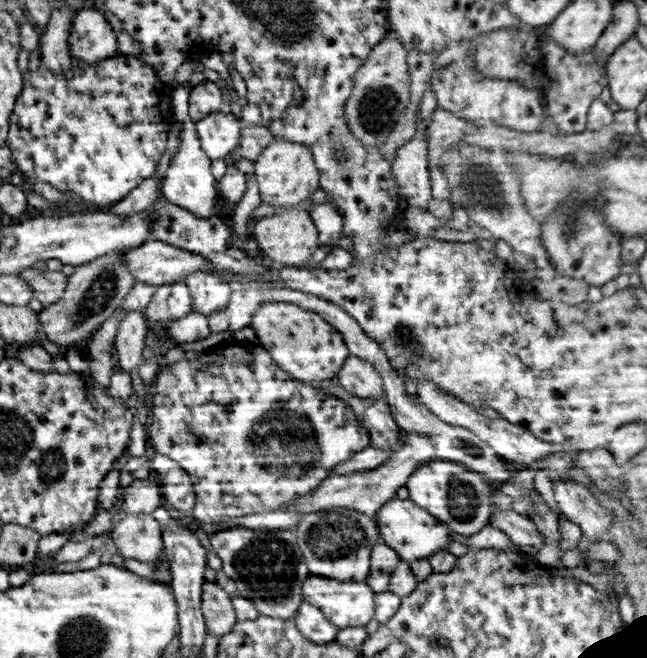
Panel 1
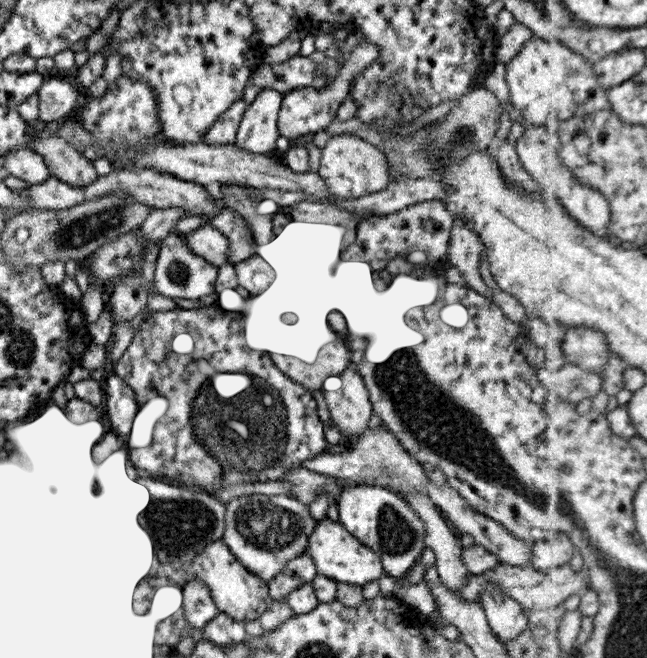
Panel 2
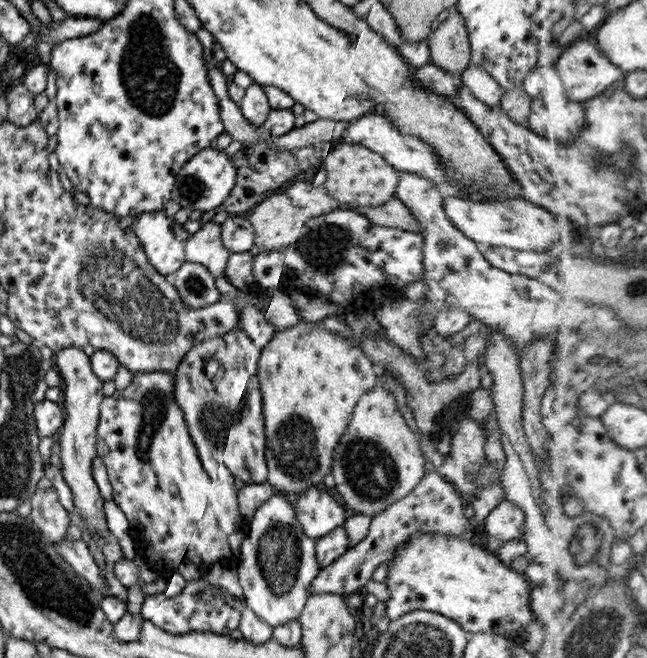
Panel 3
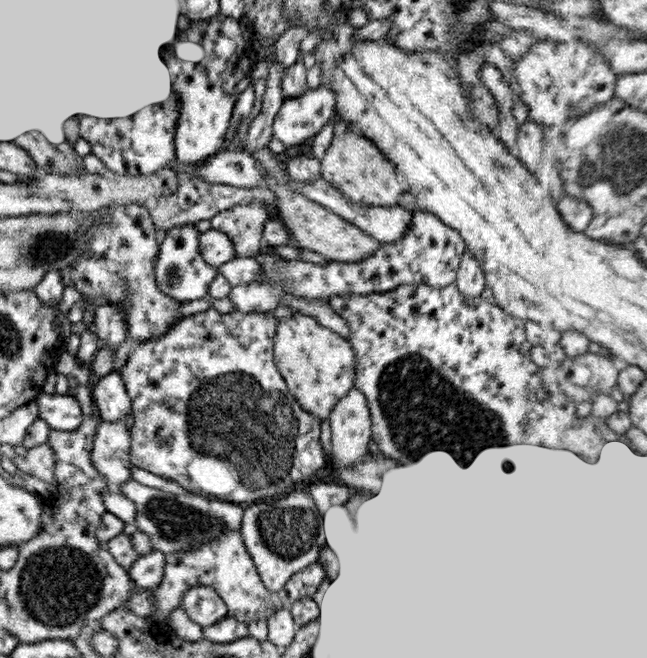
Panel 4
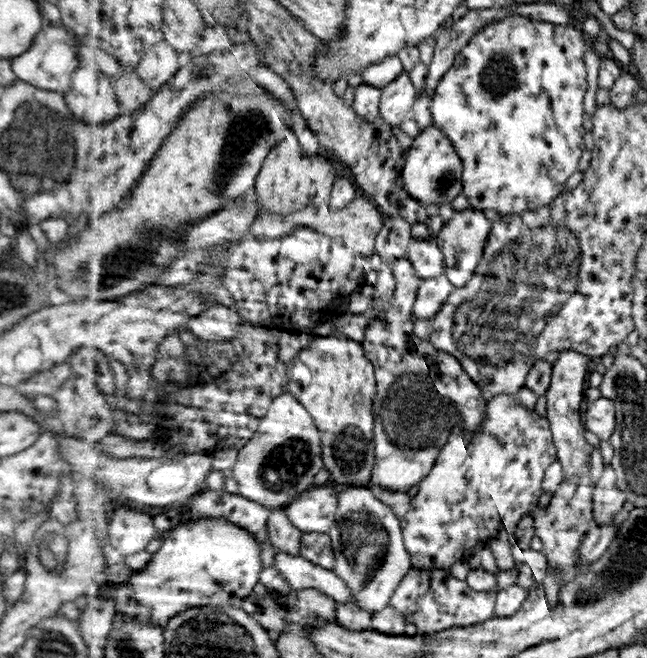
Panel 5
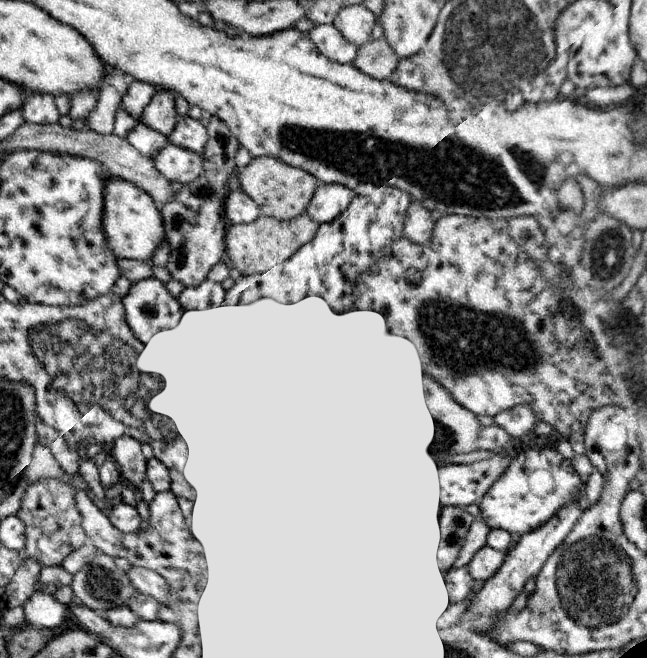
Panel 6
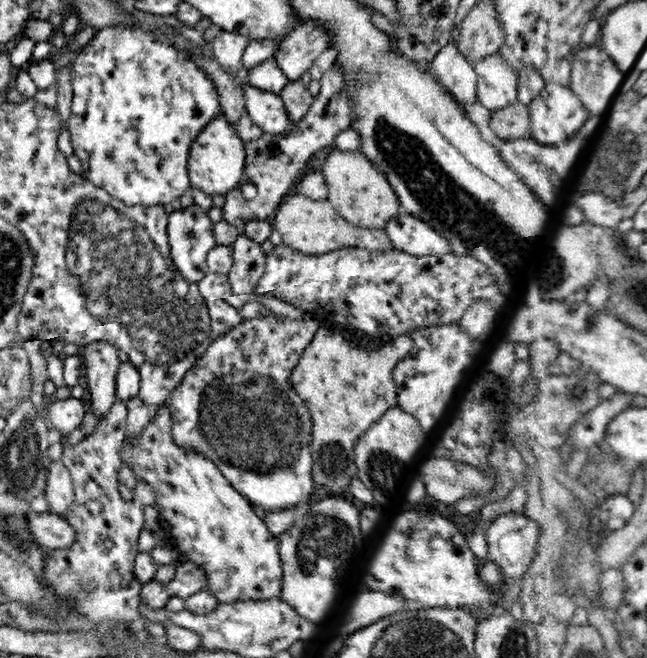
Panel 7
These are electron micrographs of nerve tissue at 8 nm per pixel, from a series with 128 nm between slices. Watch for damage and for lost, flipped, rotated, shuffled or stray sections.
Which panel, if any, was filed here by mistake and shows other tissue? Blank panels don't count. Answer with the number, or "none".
none

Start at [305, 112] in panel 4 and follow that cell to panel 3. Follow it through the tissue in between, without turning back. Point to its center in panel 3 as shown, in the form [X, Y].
[254, 104]

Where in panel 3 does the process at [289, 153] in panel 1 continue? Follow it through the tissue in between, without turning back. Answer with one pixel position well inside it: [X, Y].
[361, 180]

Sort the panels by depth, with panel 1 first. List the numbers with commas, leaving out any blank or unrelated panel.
1, 2, 4, 6, 7, 5, 3

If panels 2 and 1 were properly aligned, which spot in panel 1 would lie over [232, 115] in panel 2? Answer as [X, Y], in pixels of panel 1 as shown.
[159, 165]

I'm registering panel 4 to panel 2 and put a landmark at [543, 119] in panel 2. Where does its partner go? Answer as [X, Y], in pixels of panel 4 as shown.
[551, 114]

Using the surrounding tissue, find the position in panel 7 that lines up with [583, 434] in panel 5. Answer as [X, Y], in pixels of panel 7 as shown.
[78, 431]

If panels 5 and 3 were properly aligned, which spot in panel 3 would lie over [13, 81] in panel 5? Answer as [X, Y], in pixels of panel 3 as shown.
[625, 86]

